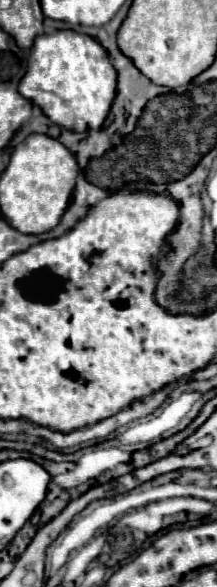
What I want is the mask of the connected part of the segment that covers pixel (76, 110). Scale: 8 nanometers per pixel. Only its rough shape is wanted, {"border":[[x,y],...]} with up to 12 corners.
{"border":[[40,35],[20,95],[70,129],[100,129],[116,71],[90,35]]}

